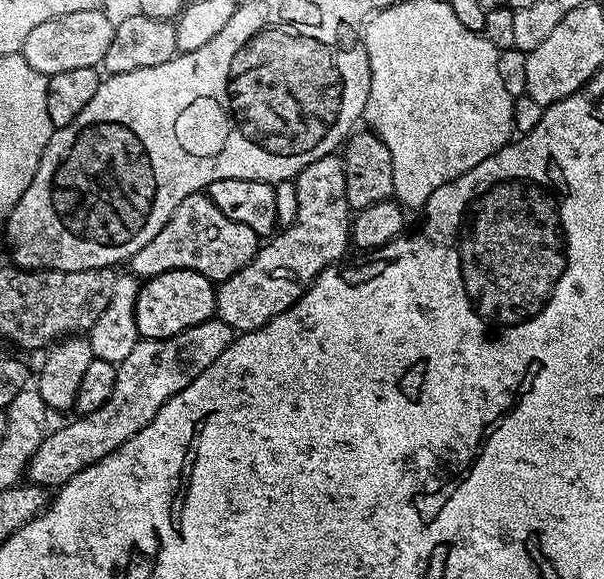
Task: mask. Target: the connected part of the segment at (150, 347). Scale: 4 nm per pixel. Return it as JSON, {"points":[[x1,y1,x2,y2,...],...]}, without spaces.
{"points":[[211,318,163,340,139,339,138,345,118,364,116,374,116,390,112,390,112,398,100,406,100,410,92,410,90,416,78,416,71,424,63,428,47,431,45,438,36,446,36,454,32,454,30,464,24,476,29,483,39,484,47,490,57,490,67,484,80,470,100,462,108,454,116,451,132,434,144,430,152,418,156,418,156,410,175,396,184,386,188,386,228,346,233,342,236,333,228,322]]}

